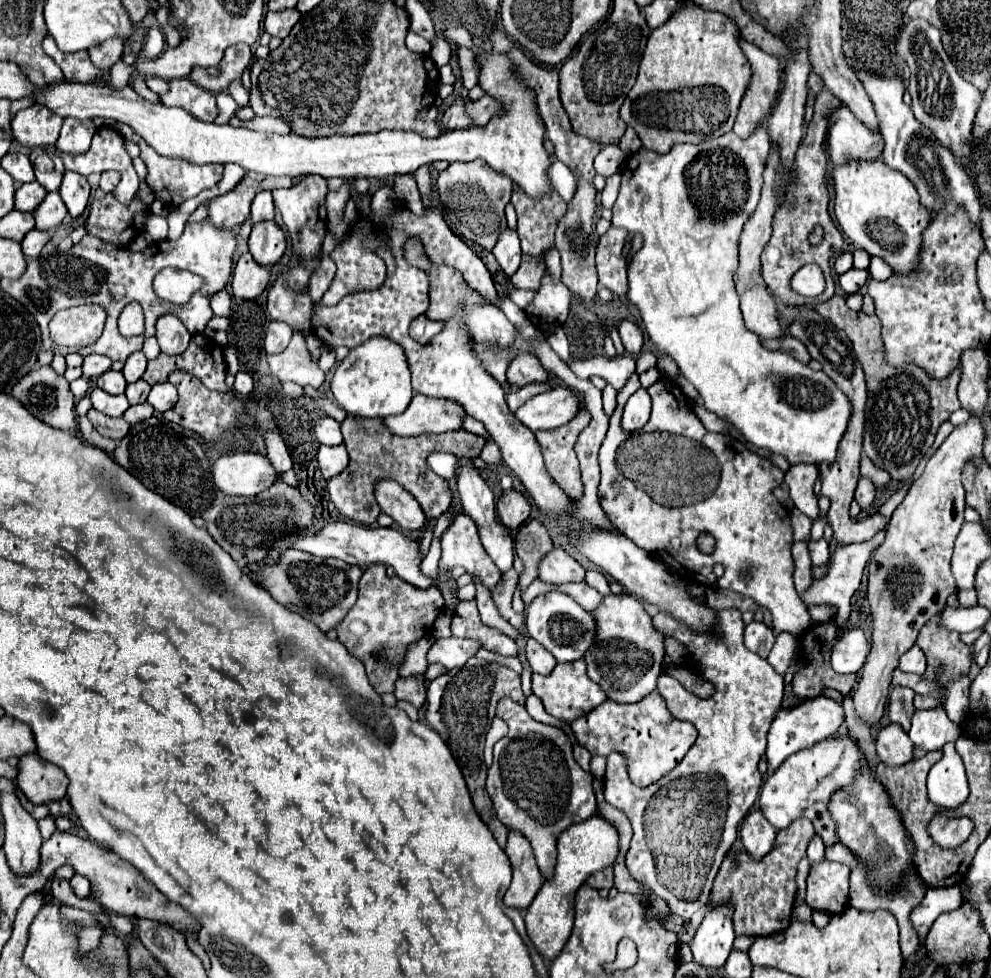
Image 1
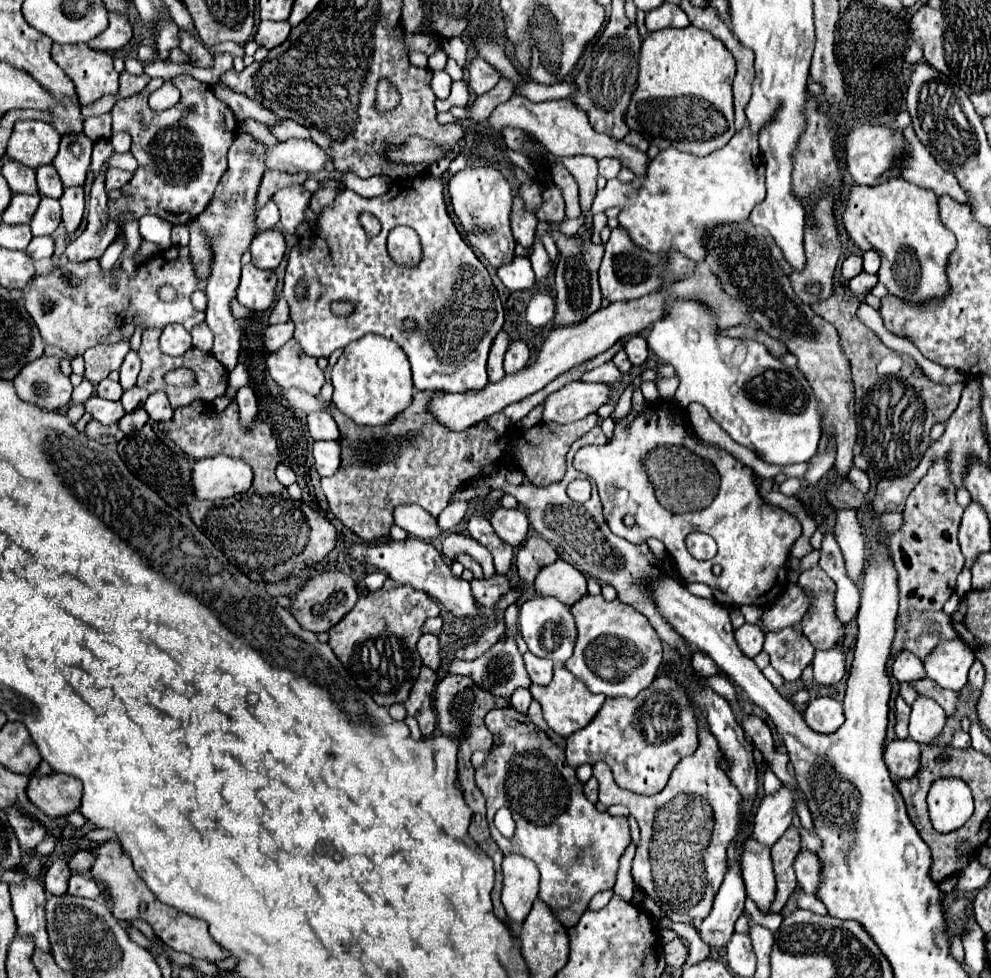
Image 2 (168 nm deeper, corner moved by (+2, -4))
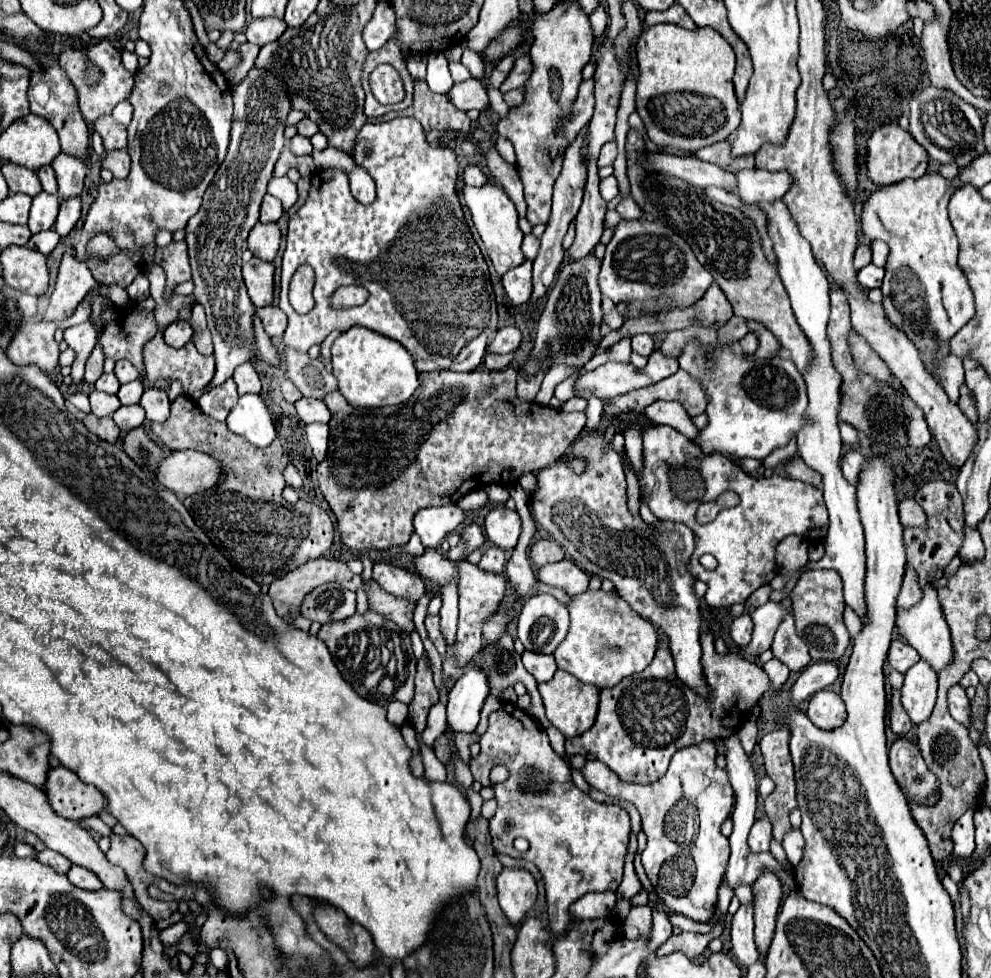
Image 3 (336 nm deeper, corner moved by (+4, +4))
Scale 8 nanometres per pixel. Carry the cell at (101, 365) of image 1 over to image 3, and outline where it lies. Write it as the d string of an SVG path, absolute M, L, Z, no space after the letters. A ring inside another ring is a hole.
M97 344L91 352L91 356L87 358L87 366L85 366L85 376L83 380L93 384L101 374L103 374L103 362L105 362L105 352L101 348L101 344Z

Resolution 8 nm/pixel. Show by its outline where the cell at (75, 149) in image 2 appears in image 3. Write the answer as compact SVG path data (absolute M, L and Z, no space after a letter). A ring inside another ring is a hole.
M59 152L59 156L53 160L53 170L57 174L57 184L59 184L59 196L69 198L69 196L79 196L83 188L83 180L87 176L87 158L81 156L71 156L65 152Z

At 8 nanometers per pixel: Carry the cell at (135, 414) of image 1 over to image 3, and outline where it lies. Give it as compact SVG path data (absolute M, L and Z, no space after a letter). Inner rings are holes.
M133 404L133 406L121 406L117 412L113 412L113 420L115 424L119 426L119 430L123 432L129 432L137 426L143 424L145 420L145 410L139 406L139 404Z

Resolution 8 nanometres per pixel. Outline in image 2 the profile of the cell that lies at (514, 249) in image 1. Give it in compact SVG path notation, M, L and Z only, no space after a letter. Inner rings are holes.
M515 256L511 264L503 264L497 270L501 282L511 290L511 292L523 292L529 290L535 284L535 274L531 268L529 258Z

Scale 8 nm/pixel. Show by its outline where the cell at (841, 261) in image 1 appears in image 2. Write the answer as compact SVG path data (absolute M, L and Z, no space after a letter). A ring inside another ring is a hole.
M849 256L845 262L843 262L843 276L847 280L855 278L857 274L863 272L863 258L861 256Z

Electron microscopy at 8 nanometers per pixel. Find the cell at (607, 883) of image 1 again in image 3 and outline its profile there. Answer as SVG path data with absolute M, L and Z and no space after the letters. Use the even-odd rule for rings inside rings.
M501 702L501 708L491 712L489 716L489 728L479 740L481 752L471 758L469 768L475 780L479 780L483 786L489 786L489 770L495 764L505 764L509 770L509 778L501 784L495 784L495 800L497 800L497 812L489 820L489 830L493 836L493 848L499 854L511 856L511 858L523 858L533 862L545 882L547 892L547 910L553 932L565 932L565 928L571 922L569 906L581 898L587 892L605 892L605 890L617 890L623 876L623 862L629 846L629 814L615 804L599 804L591 800L587 794L583 794L571 780L571 766L567 760L563 760L549 744L549 738L545 730L535 722L531 714L517 708L517 704ZM517 836L523 836L529 842L527 852L517 852L513 848L513 840Z

